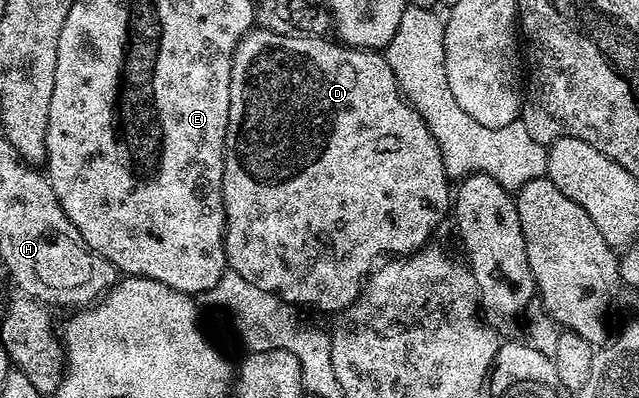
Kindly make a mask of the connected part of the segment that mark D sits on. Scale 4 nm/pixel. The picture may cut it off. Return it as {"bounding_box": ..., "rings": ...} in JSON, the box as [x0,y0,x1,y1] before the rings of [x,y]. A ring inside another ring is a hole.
{"bounding_box":[222,27,454,315],"rings":[[[254,27],[238,43],[230,71],[230,119],[224,144],[222,199],[228,269],[238,271],[238,275],[254,283],[254,287],[262,287],[262,291],[270,291],[294,306],[317,305],[322,312],[335,315],[358,299],[362,282],[373,268],[372,260],[375,257],[416,253],[433,240],[432,232],[443,223],[447,213],[449,216],[454,193],[451,188],[448,190],[450,178],[442,163],[442,151],[422,115],[401,93],[394,79],[394,71],[390,71],[387,56],[374,49],[353,49],[351,45],[328,40],[324,37],[297,37]]]}

